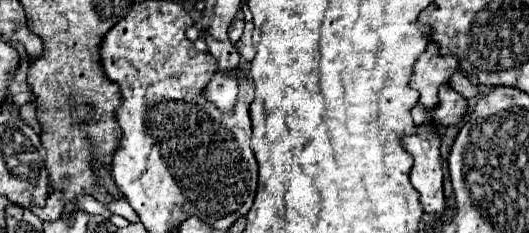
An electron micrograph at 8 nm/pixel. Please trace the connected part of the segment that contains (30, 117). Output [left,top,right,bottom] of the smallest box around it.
[20,103,41,134]

